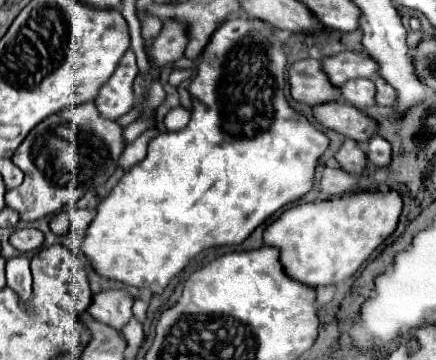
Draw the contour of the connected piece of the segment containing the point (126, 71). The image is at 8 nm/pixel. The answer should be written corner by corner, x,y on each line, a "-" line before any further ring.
128,50
116,72
110,76
110,80
100,88
100,94
96,98
96,106
100,114
106,118
120,118
134,106
134,78
138,74
136,68
136,56
132,50

